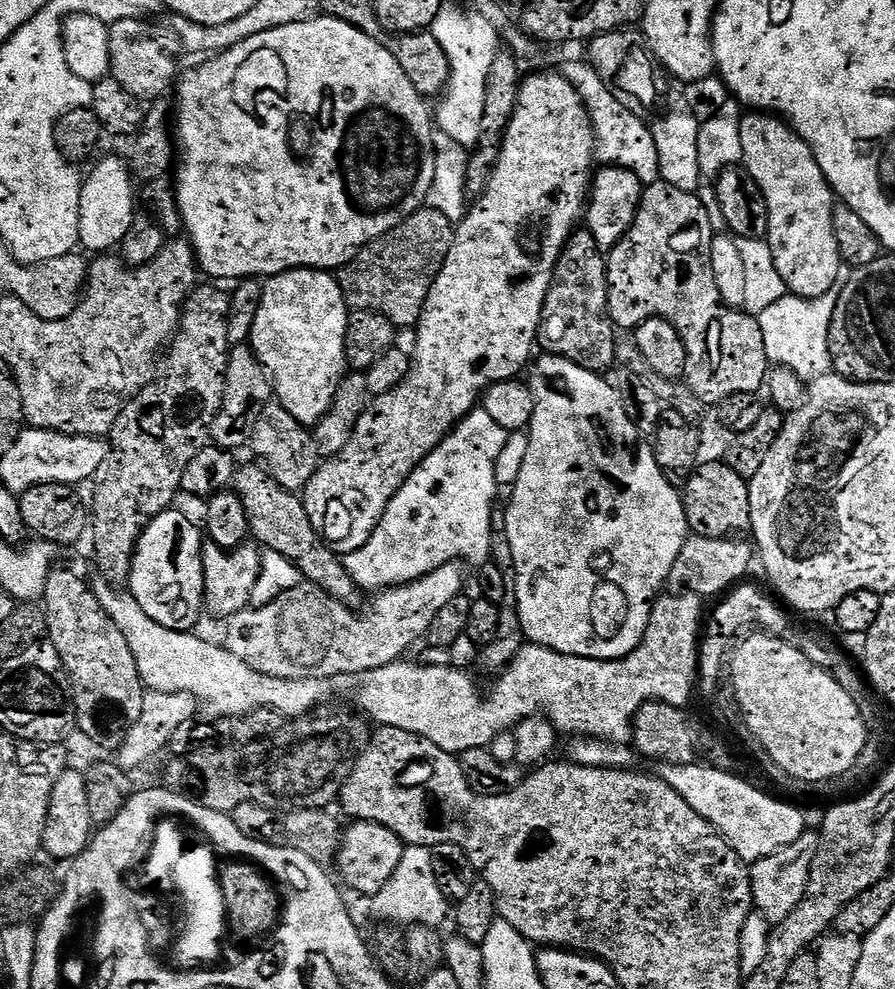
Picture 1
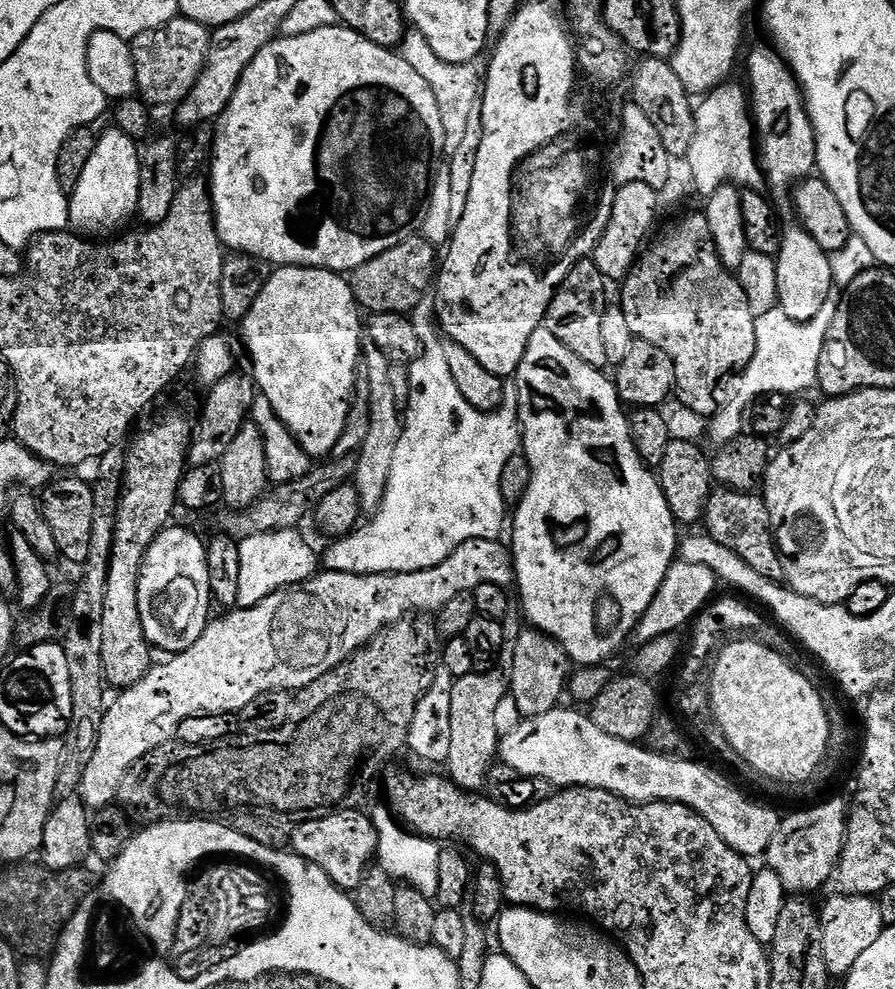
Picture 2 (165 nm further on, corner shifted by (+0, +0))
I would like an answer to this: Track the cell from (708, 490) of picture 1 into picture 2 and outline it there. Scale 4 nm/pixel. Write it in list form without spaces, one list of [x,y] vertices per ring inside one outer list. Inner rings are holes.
[[[717,487],[704,511],[702,521],[707,535],[714,538],[726,550],[734,550],[746,566],[758,570],[768,580],[777,582],[784,580],[784,558],[776,547],[776,537],[772,535],[770,514],[766,510],[763,495],[751,492],[736,492],[732,488]]]

